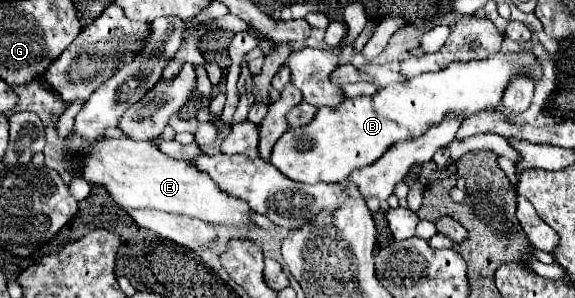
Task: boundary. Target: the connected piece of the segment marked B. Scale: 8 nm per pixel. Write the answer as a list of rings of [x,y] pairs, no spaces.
[[[498,53],[484,61],[454,63],[444,71],[422,73],[406,83],[392,83],[374,97],[346,99],[340,109],[322,107],[310,125],[288,129],[276,141],[270,163],[298,183],[338,183],[354,169],[374,163],[394,143],[426,133],[448,111],[468,117],[480,109],[498,107],[508,81],[518,73],[540,75],[540,65],[532,55]]]

